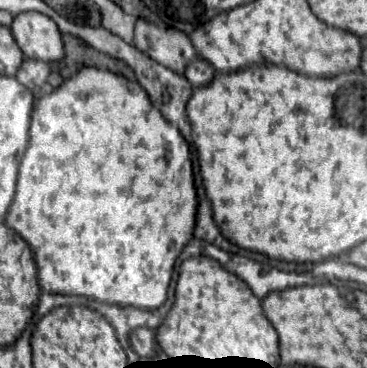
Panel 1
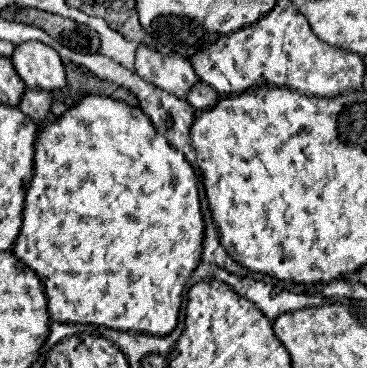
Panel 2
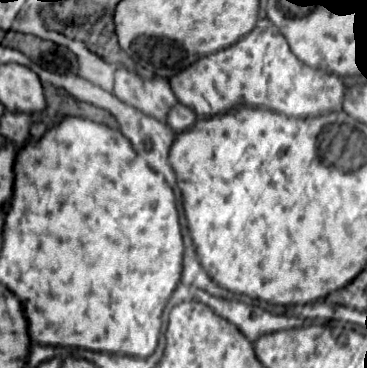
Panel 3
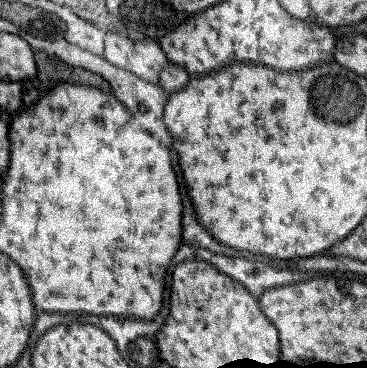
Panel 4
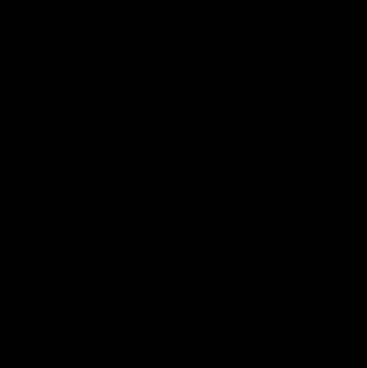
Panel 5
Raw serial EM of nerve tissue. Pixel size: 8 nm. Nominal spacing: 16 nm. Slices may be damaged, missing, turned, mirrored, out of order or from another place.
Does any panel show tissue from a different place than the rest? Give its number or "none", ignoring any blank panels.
none

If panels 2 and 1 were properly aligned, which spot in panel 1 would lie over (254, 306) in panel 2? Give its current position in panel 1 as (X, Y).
(243, 283)

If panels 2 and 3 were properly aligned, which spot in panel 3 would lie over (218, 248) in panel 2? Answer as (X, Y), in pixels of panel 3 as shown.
(199, 269)

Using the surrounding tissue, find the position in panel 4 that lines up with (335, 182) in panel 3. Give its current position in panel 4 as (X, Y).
(332, 133)

